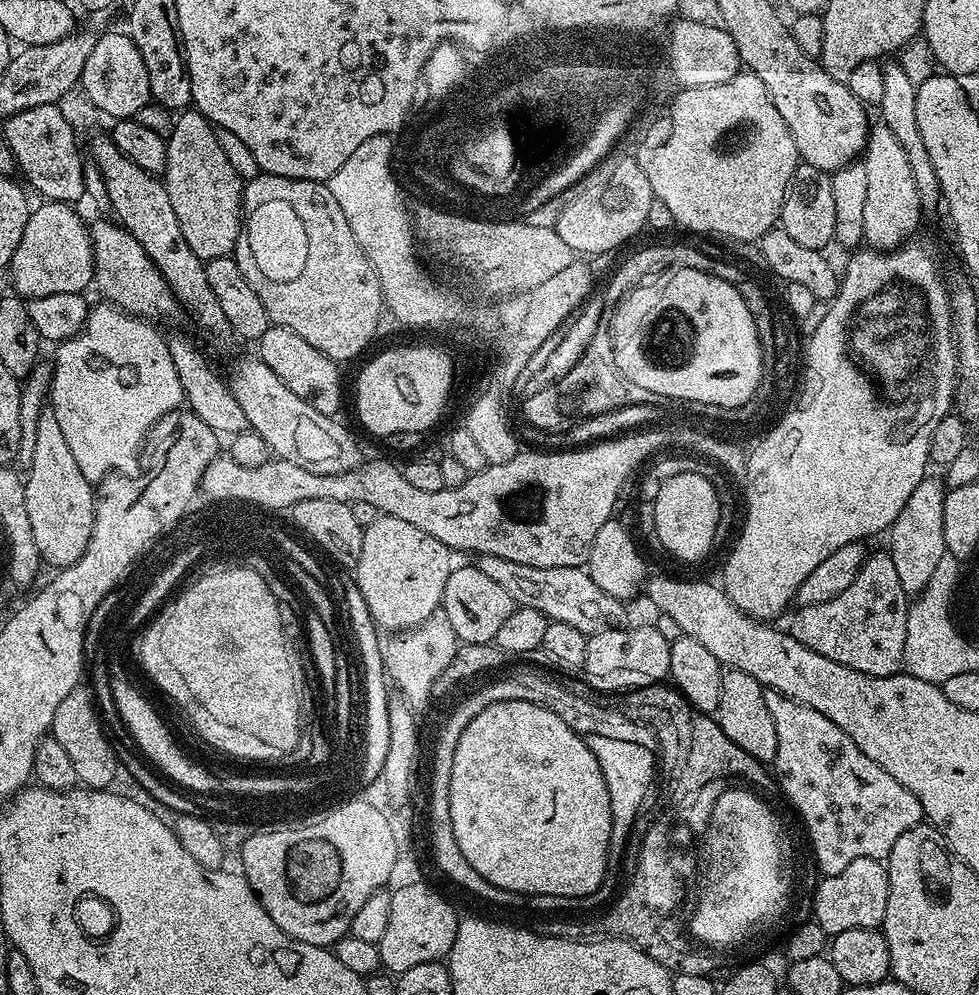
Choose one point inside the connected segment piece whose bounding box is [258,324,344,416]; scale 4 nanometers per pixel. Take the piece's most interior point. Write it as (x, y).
(315, 377)

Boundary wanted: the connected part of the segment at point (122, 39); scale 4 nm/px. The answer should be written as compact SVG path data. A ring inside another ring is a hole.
M127 31L100 32L94 42L94 50L90 50L90 58L86 58L86 66L80 75L79 87L84 88L88 100L100 112L105 112L111 118L132 118L142 106L146 106L152 100L150 94L150 78L146 74L146 62L142 54L138 54L138 46L128 37Z

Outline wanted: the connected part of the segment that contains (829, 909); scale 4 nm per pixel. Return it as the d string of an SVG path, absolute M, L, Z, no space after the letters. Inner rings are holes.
M854 858L842 874L824 876L821 884L816 888L816 897L812 900L814 923L822 926L829 937L842 934L842 930L858 930L859 928L879 929L886 918L886 898L888 897L888 869L881 861L874 858Z

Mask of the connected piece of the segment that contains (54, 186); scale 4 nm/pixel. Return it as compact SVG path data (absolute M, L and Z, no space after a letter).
M56 104L46 106L34 106L30 110L22 110L14 114L8 120L3 121L2 135L10 146L10 150L16 155L16 166L19 175L28 179L27 187L33 193L41 192L43 199L48 202L75 205L79 196L85 195L84 190L84 165L85 157L80 157L80 148L76 145L76 132L72 129L70 121L64 117L64 112Z

